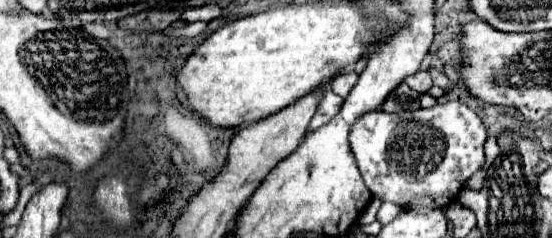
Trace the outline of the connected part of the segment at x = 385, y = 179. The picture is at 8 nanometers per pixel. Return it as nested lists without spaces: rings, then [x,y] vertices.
[[[439,102],[427,110],[415,112],[387,114],[377,110],[365,114],[351,128],[351,150],[367,188],[381,202],[393,202],[403,210],[415,210],[423,206],[445,208],[457,200],[467,180],[485,168],[485,138],[485,126],[471,108],[461,102]]]

